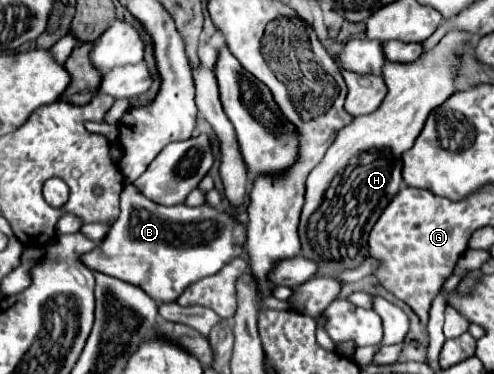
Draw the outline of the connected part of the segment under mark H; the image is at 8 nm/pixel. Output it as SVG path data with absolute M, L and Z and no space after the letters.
M463 31L447 33L431 51L425 53L425 59L413 63L385 63L383 79L387 83L387 97L383 105L371 115L355 117L351 125L347 125L335 139L335 143L327 149L321 163L307 177L305 205L301 211L299 237L301 237L301 255L307 259L315 259L319 255L319 267L323 271L339 273L343 269L359 267L367 257L367 239L381 211L389 205L401 185L401 155L411 149L417 135L423 129L423 123L431 109L441 105L449 95L455 93L455 71L457 71L457 55L461 53L463 43L469 37Z

